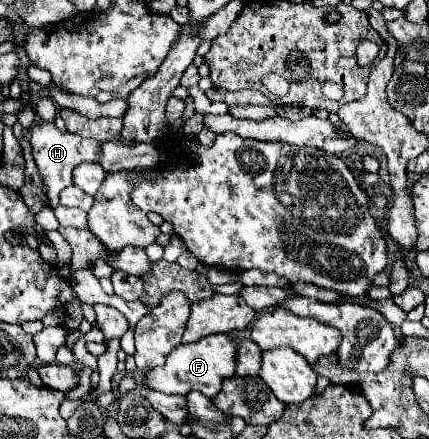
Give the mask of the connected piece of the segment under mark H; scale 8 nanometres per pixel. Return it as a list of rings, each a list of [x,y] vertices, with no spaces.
[[[36,121],[34,127],[30,129],[30,143],[32,143],[32,151],[34,151],[34,161],[40,169],[40,175],[44,179],[46,185],[46,193],[48,193],[48,205],[52,209],[58,207],[58,195],[64,187],[72,185],[72,169],[80,163],[96,163],[100,157],[100,143],[94,139],[84,139],[80,135],[72,135],[72,133],[60,133],[54,123],[44,123],[44,121]]]

